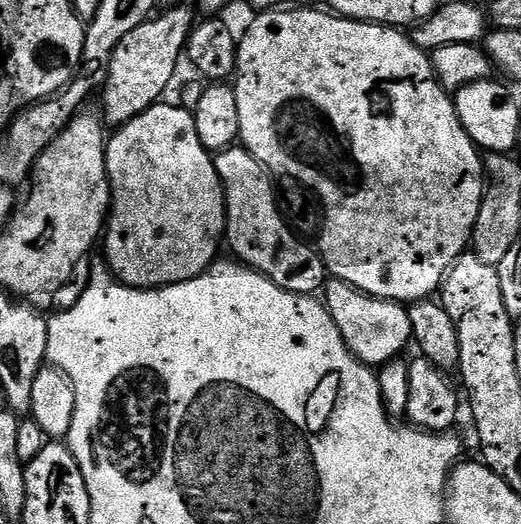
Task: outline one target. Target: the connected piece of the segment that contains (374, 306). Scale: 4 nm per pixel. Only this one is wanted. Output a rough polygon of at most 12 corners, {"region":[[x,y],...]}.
{"region":[[329,279],[322,303],[369,366],[413,343],[408,308]]}

